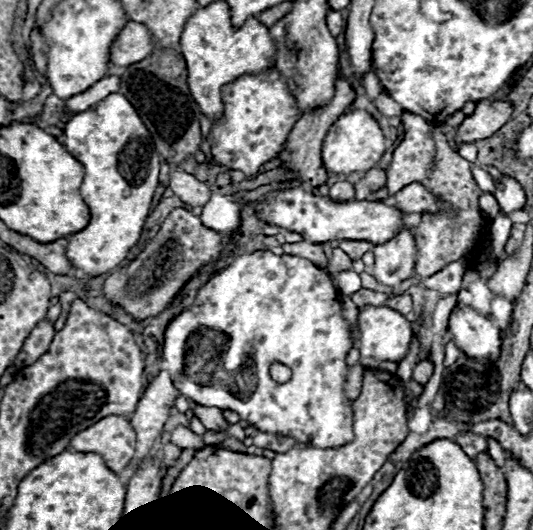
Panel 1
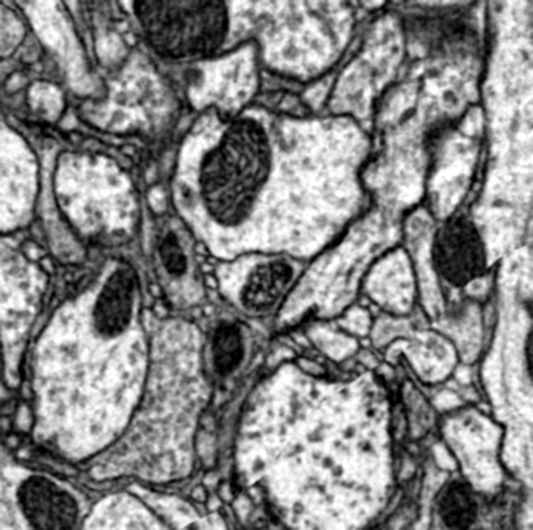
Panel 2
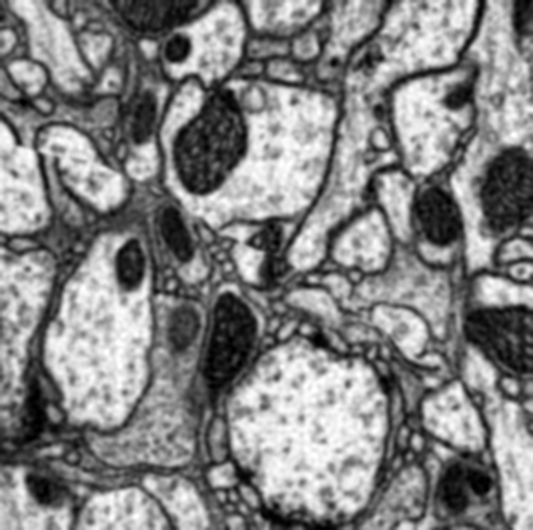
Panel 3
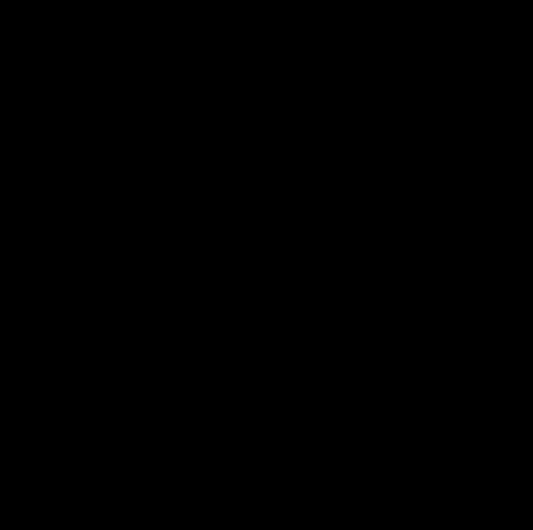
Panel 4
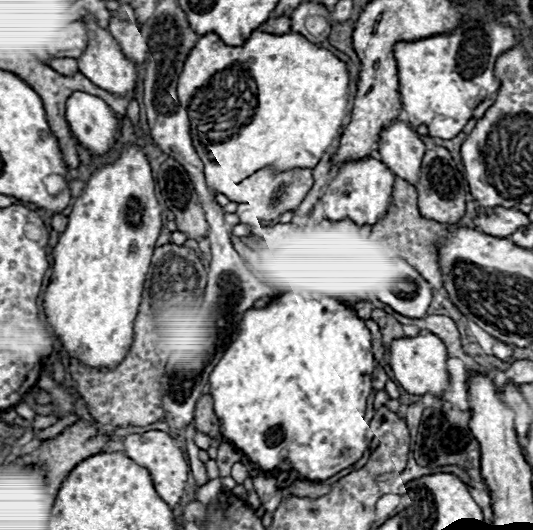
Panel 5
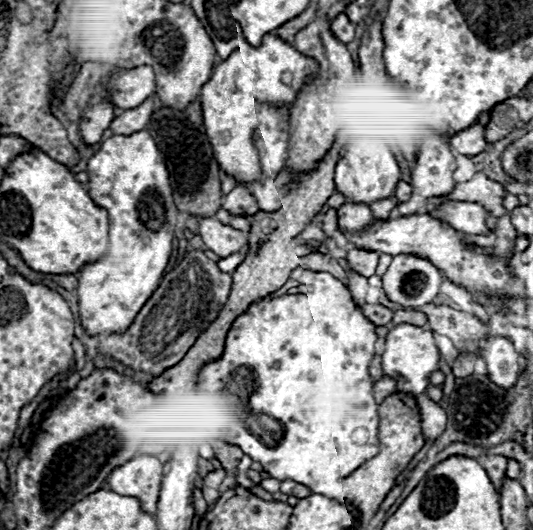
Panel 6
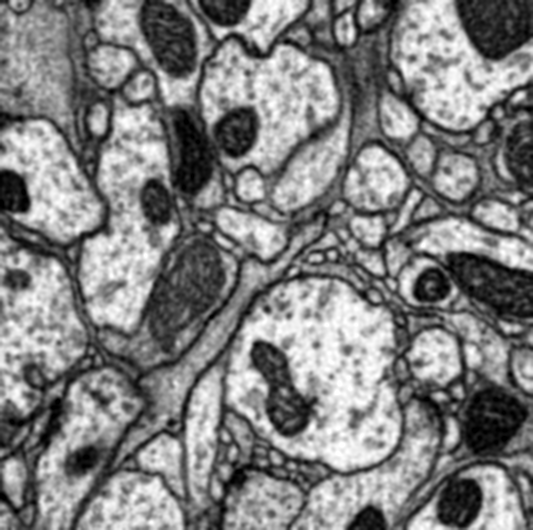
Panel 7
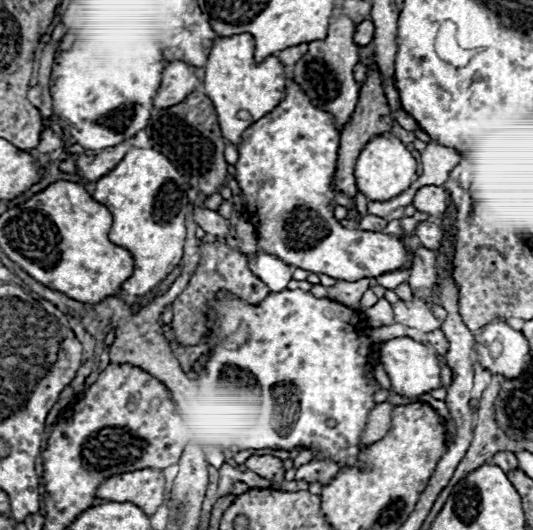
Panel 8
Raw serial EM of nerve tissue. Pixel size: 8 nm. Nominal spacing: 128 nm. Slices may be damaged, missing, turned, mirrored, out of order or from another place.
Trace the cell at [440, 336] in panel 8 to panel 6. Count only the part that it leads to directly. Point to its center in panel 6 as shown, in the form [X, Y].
[416, 319]

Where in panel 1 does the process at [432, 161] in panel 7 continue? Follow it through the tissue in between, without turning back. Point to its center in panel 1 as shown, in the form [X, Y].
[388, 107]

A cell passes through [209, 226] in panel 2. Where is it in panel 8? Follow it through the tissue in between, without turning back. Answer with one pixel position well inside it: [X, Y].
[244, 91]

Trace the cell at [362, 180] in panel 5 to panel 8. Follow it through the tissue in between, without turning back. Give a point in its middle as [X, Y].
[386, 168]

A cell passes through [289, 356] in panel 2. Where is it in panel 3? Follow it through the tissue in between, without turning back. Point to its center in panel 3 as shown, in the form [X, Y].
[288, 330]

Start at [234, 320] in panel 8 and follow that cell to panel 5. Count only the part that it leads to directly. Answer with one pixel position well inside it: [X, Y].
[303, 386]

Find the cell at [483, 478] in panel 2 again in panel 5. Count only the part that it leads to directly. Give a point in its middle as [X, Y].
[420, 365]

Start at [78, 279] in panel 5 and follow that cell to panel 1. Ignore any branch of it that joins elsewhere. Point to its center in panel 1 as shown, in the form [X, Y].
[122, 170]

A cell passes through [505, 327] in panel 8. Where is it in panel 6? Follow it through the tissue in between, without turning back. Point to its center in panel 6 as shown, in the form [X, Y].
[504, 364]

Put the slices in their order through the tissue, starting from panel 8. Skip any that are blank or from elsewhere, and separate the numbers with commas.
8, 1, 6, 7, 5, 3, 2

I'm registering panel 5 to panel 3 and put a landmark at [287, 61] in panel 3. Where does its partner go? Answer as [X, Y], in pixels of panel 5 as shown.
[305, 23]

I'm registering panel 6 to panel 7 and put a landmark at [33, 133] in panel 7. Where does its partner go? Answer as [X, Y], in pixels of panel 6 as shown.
[30, 149]

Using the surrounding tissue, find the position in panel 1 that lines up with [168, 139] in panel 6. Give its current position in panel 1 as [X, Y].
[146, 101]

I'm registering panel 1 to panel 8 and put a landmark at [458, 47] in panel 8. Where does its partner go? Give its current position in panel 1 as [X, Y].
[435, 10]

